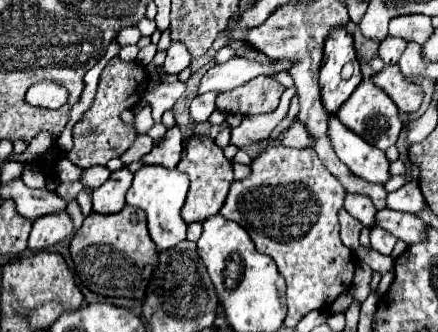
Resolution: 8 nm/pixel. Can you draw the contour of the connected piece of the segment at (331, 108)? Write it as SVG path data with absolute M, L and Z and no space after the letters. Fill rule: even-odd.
M346 27L334 29L334 33L326 37L324 59L320 67L320 87L322 87L322 101L326 111L336 113L340 105L352 95L352 91L358 87L360 81L362 81L362 73L356 61L354 39L346 31ZM346 63L354 63L354 73L348 79L342 77L342 67Z

